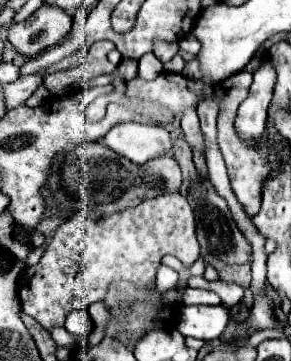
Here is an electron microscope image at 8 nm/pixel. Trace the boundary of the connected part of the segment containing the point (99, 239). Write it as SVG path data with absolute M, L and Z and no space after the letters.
M180 193L144 199L136 207L128 207L124 211L108 215L106 219L90 219L88 213L82 211L56 229L56 235L52 243L46 247L36 269L30 267L24 271L22 283L18 287L22 311L34 317L44 329L56 325L62 327L66 313L70 313L72 309L88 309L88 305L102 301L108 283L112 281L128 279L132 283L152 283L156 279L156 269L160 265L160 259L168 253L176 255L186 265L186 269L190 269L194 261L200 257L198 241L194 235L194 213L186 197L182 197Z

